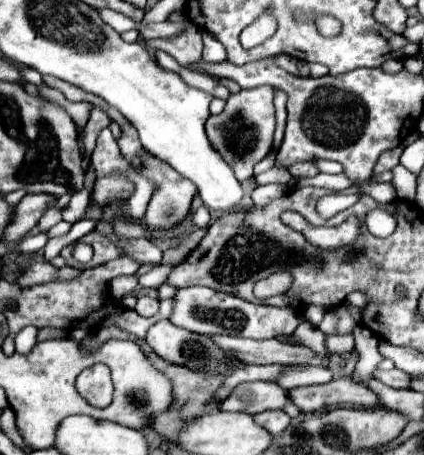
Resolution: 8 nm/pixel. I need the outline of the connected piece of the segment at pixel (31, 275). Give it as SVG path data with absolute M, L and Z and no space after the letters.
M32 263L16 279L16 285L20 285L20 287L32 287L32 285L42 285L42 283L56 281L56 279L72 279L76 275L80 275L80 271L72 269L72 267L58 269L58 267L50 265L50 263Z

